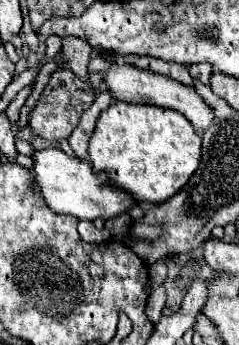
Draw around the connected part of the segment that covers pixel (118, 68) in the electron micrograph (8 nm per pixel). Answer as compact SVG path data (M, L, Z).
M114 63L106 75L104 75L106 85L110 87L114 99L120 101L128 101L128 103L148 103L148 105L160 105L160 107L168 107L168 109L176 109L178 113L182 113L198 131L204 131L212 125L214 121L214 109L198 95L198 91L190 85L184 85L180 81L174 81L170 77L162 77L158 73L148 73L142 69L136 69L134 65L124 65L122 63Z

